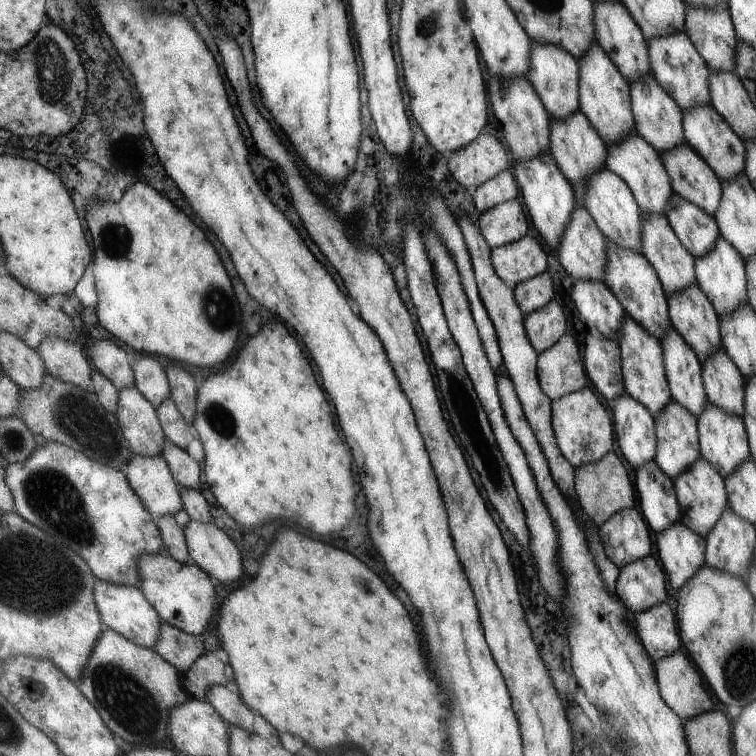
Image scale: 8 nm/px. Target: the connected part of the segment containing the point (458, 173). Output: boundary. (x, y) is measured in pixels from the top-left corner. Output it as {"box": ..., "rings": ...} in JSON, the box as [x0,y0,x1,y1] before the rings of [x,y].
{"box":[447,133,508,190],"rings":[[[485,133],[464,148],[447,155],[453,177],[466,188],[474,190],[508,168],[508,152],[500,140]]]}

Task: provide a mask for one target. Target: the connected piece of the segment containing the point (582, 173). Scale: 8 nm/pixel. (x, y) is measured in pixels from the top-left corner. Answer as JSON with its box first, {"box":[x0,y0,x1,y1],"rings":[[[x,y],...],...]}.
{"box":[550,110,608,209],"rings":[[[581,110],[570,115],[567,119],[552,119],[550,130],[552,131],[550,153],[565,177],[571,182],[575,190],[576,205],[586,209],[583,203],[583,194],[587,191],[587,182],[594,174],[605,168],[608,146],[598,134],[593,123]]]}

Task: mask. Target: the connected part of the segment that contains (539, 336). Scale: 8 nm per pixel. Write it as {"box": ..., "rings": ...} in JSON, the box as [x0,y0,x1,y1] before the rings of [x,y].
{"box":[525,299,566,354],"rings":[[[553,299],[548,305],[526,315],[525,329],[529,341],[537,349],[538,354],[552,348],[566,332],[566,318],[558,302]]]}

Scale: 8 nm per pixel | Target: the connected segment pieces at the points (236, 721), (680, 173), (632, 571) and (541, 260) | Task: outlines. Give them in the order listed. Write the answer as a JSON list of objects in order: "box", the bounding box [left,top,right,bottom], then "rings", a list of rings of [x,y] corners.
[{"box":[207,683,256,733],"rings":[[[216,683],[209,686],[207,700],[228,725],[239,726],[250,733],[256,733],[253,726],[254,712],[242,702],[238,694]]]},{"box":[660,142,721,215],"rings":[[[686,142],[673,148],[670,152],[660,154],[665,168],[672,179],[674,194],[682,195],[687,201],[699,206],[709,215],[716,214],[721,204],[721,179],[713,168]]]},{"box":[615,554,668,614],"rings":[[[651,554],[620,569],[615,594],[630,613],[637,614],[668,600],[666,576]]]},{"box":[491,234,546,288],"rings":[[[530,234],[508,245],[493,247],[491,256],[497,274],[511,288],[546,270],[546,254],[540,242]]]}]

